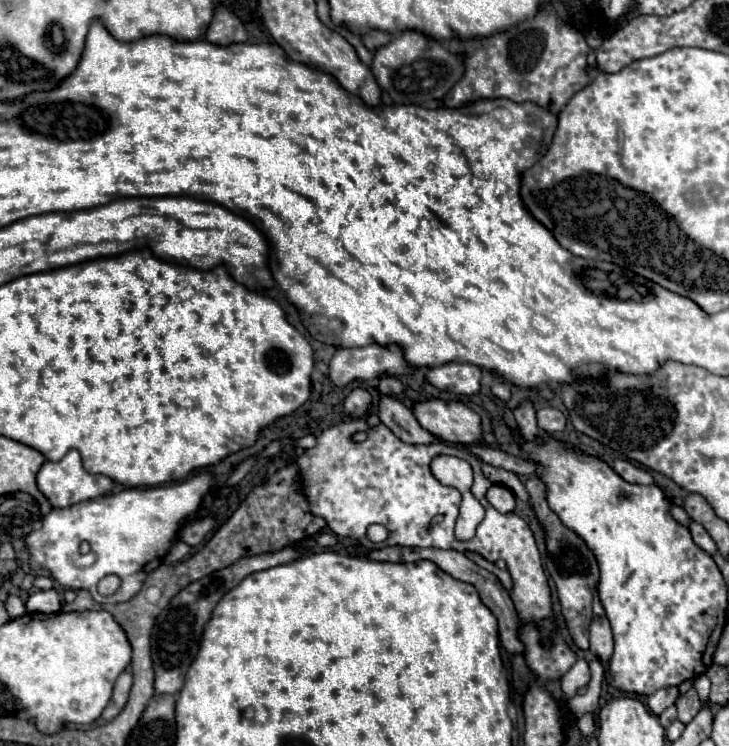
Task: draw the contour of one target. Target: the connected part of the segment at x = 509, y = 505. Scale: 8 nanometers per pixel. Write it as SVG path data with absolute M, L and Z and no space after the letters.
M492 485L492 487L488 489L486 497L488 497L490 505L492 505L494 509L498 509L500 513L508 513L508 511L512 511L514 505L516 505L514 493L512 493L508 487L502 487L502 485Z

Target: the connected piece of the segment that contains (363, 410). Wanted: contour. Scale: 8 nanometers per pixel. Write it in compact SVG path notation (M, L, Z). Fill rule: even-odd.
M354 389L346 399L344 399L344 411L350 417L364 417L370 409L370 393L364 389Z

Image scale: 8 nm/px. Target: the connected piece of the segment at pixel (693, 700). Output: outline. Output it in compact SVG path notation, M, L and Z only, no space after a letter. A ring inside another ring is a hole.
M690 689L684 697L680 697L680 699L676 701L676 707L678 707L678 721L682 721L684 725L688 725L688 723L696 717L696 713L700 711L702 703L700 703L696 691Z

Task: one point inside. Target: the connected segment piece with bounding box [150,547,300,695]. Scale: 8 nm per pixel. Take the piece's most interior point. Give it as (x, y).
(176, 636)

